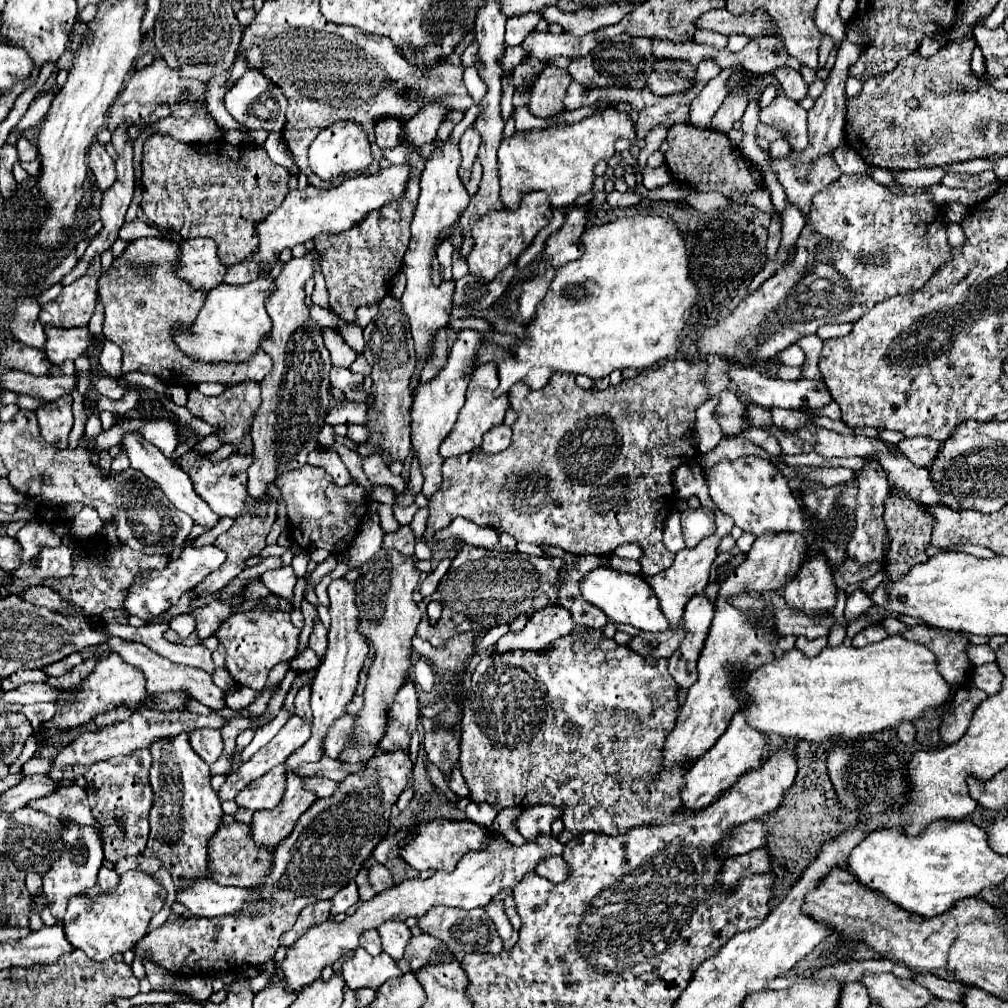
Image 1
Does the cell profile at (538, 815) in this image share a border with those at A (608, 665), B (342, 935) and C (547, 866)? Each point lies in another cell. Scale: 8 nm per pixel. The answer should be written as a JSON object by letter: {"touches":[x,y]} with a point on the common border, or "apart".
{"A":{"touches":[546,804]},"B":{"touches":[538,837]},"C":"apart"}

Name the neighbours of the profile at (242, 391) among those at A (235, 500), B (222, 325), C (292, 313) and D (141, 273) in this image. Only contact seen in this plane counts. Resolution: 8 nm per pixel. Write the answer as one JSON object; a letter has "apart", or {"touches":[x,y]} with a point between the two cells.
{"A":{"touches":[242,453]},"B":"apart","C":{"touches":[253,417]},"D":{"touches":[244,380]}}

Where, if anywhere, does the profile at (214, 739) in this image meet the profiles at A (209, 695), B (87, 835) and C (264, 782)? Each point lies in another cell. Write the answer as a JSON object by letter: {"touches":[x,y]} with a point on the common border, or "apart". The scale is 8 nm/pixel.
{"A":"apart","B":"apart","C":"apart"}

